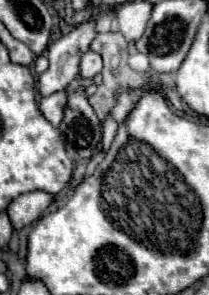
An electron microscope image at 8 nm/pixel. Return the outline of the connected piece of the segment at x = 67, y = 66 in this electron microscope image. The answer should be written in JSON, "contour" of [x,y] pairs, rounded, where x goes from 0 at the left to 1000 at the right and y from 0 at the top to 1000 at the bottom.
{"contour":[[[431,68],[230,156],[239,224],[182,271],[182,305],[201,325],[306,305],[373,258],[383,197],[431,163],[431,142],[459,122],[450,88],[459,81]]]}

